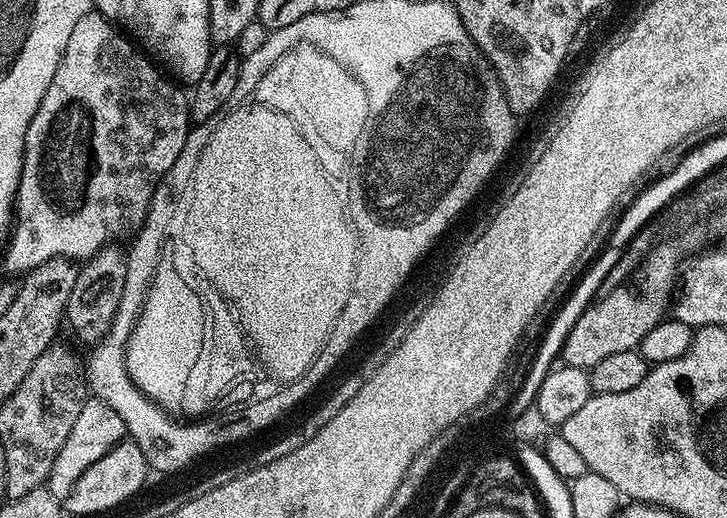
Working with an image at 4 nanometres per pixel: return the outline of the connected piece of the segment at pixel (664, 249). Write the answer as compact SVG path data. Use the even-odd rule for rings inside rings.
M660 242L652 249L648 257L644 259L643 264L638 269L638 280L640 276L640 296L628 292L627 287L616 288L613 292L601 295L599 299L593 302L586 311L578 318L578 322L574 324L574 328L570 330L569 336L565 340L565 346L562 353L562 360L569 368L582 368L590 370L594 366L598 366L598 362L602 362L602 358L606 358L606 354L618 354L622 350L630 350L631 348L639 349L642 338L646 338L646 334L650 330L654 330L654 326L665 319L667 310L670 308L670 300L668 304L668 295L673 295L674 289L678 284L678 273L682 268L682 259L680 260L680 252L672 245L672 242Z

